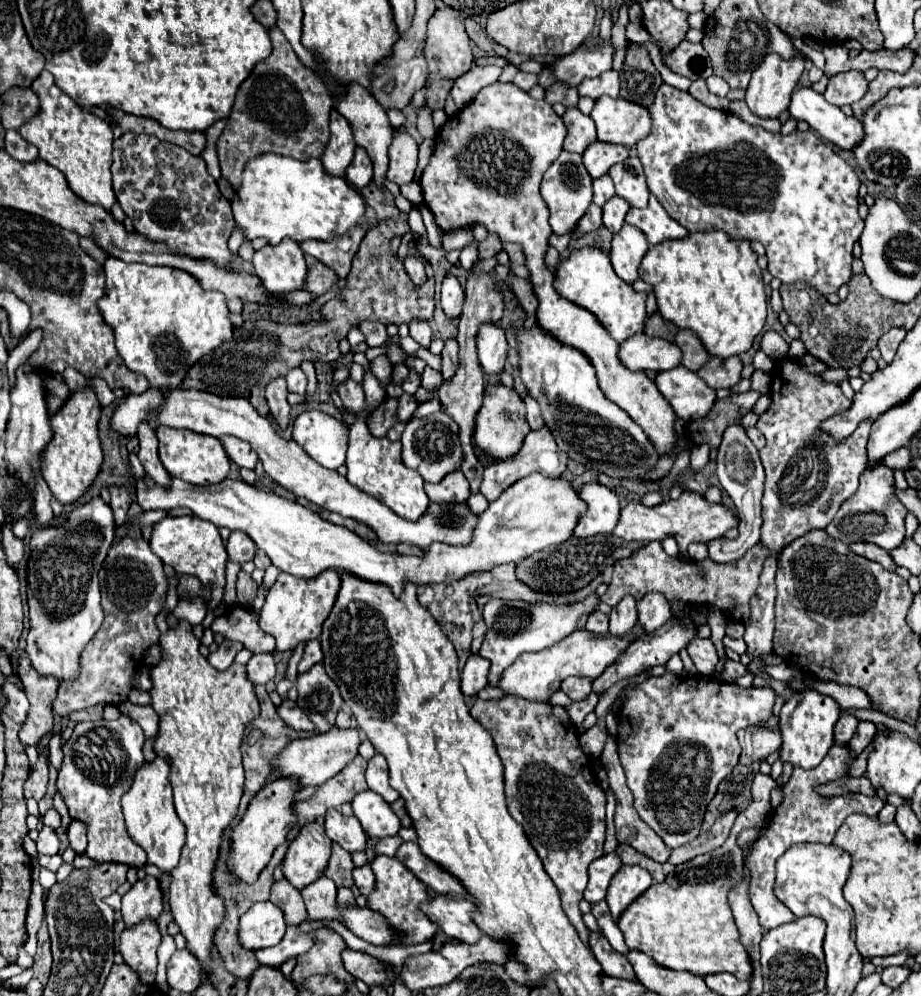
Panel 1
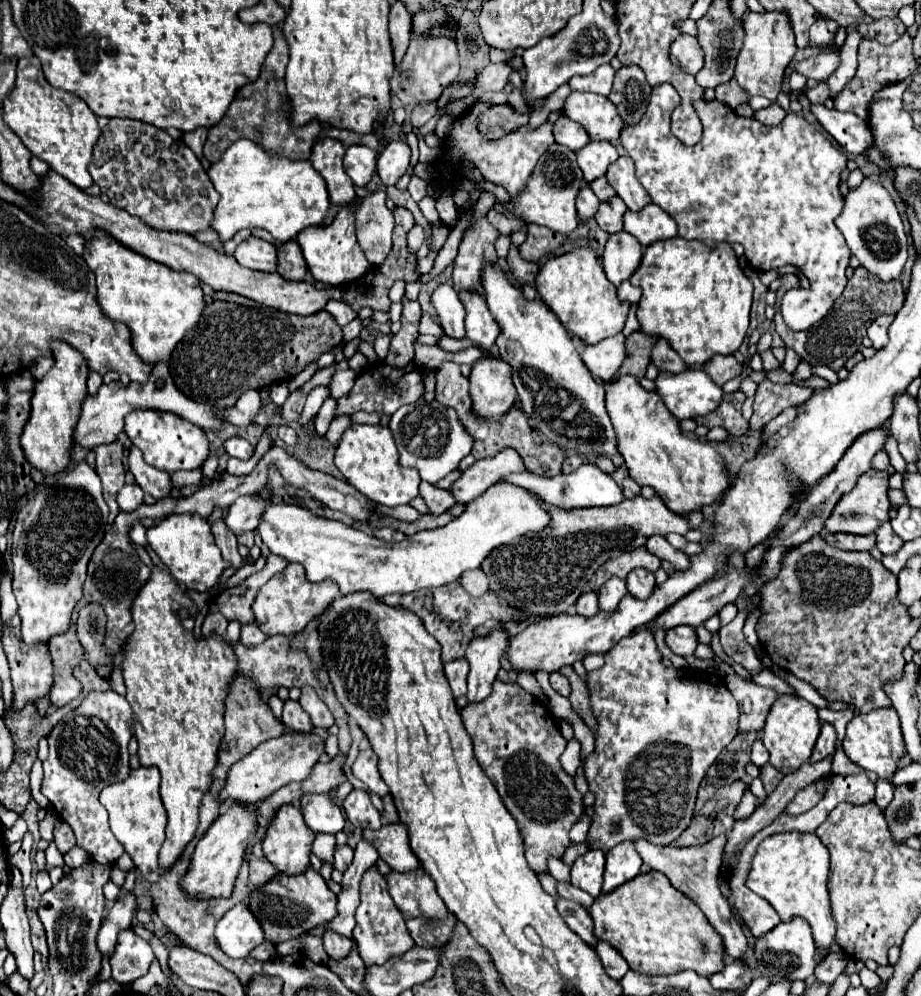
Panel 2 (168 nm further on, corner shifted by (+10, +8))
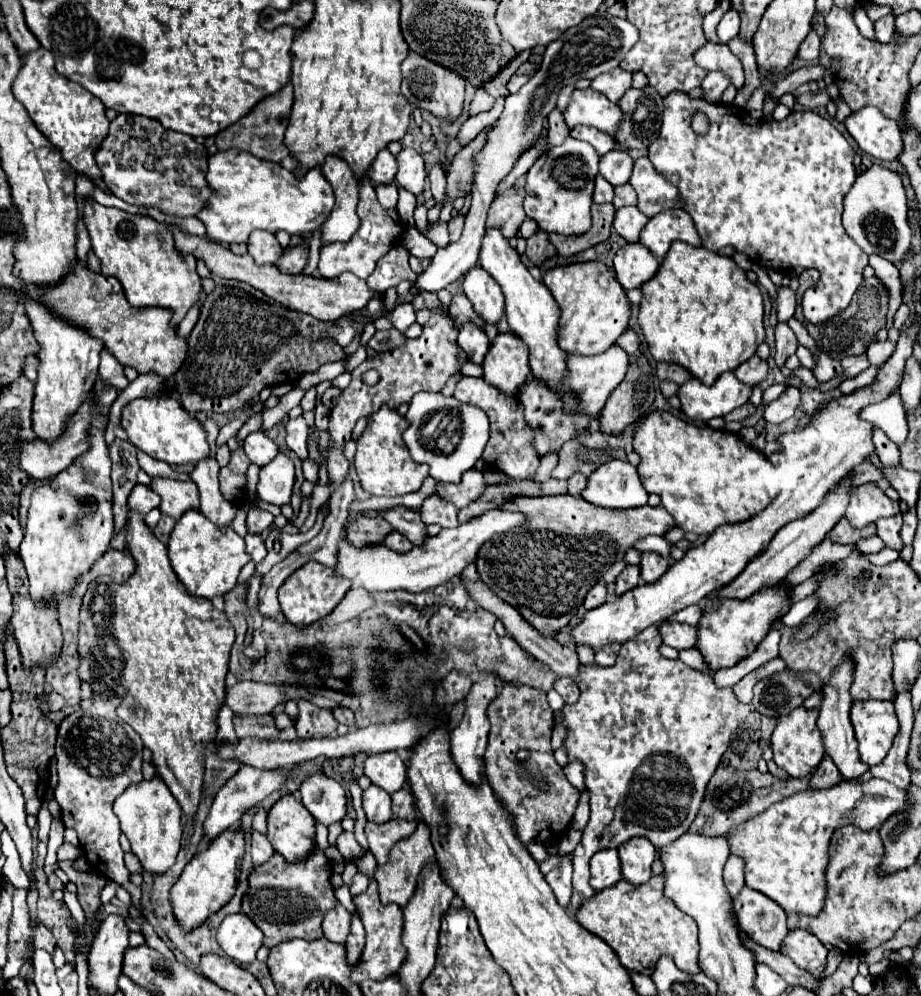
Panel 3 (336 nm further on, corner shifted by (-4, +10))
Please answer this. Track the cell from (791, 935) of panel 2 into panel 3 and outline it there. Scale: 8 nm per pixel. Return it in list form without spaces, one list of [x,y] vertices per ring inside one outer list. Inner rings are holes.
[[[794,929],[786,935],[782,943],[782,955],[790,957],[798,967],[822,975],[826,969],[826,947],[810,933],[802,929]]]

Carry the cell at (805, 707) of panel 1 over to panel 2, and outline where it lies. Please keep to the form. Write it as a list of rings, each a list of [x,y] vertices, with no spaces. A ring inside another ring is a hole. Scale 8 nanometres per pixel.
[[[780,695],[770,709],[766,727],[762,731],[764,747],[770,753],[770,765],[774,765],[782,773],[796,771],[802,763],[810,759],[818,735],[820,735],[818,707],[814,707],[812,703],[808,703],[798,695]]]

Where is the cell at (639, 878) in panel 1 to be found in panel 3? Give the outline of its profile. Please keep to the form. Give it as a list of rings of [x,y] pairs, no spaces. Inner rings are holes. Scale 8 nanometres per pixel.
[[[632,837],[618,847],[622,875],[630,883],[644,883],[652,877],[650,865],[656,857],[656,847],[646,837]]]

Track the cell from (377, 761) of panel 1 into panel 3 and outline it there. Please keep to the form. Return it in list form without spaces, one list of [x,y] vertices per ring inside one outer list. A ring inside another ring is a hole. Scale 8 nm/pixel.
[[[376,753],[368,757],[364,763],[364,775],[386,793],[396,793],[404,787],[406,781],[406,767],[398,753]]]

